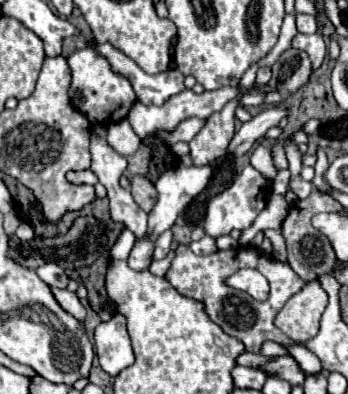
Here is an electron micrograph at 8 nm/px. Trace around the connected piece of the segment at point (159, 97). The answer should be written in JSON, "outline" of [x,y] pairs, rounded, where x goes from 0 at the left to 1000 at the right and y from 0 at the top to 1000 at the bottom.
{"outline":[[[276,104],[270,124],[287,140],[299,140],[299,150],[310,150],[322,180],[356,190],[379,211],[402,261],[414,266],[471,266],[494,241],[529,231],[529,190],[511,175],[483,175],[448,190],[425,190],[374,145],[362,145],[316,109]]]}

